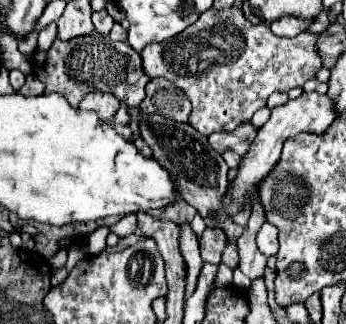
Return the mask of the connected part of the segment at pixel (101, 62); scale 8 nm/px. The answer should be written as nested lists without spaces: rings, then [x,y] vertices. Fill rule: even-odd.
[[[96,31],[66,43],[56,39],[46,53],[36,51],[32,59],[32,71],[46,85],[46,93],[56,91],[64,95],[72,107],[78,107],[80,99],[94,89],[112,93],[114,97],[124,101],[128,107],[138,107],[146,95],[144,87],[150,81],[150,77],[142,69],[140,53],[136,53],[128,43],[114,43],[108,37],[98,35]],[[116,51],[124,57],[124,69],[120,67],[116,69]]]

